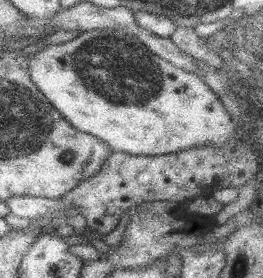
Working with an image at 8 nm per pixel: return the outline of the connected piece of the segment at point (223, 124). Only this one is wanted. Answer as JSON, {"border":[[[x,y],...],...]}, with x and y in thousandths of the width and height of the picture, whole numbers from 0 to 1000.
{"border":[[[475,112],[316,115],[278,147],[179,165],[110,212],[110,273],[285,464],[373,493],[430,547],[582,561],[681,550],[703,536],[848,529],[897,471],[901,450],[833,345],[749,266],[605,209]]]}

